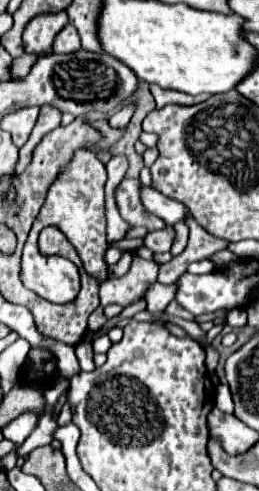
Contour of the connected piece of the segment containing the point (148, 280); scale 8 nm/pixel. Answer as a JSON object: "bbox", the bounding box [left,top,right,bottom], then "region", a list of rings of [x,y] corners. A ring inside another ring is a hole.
{"bbox":[99,254,159,306],"region":[[[133,254],[133,264],[129,272],[123,278],[105,282],[99,288],[101,306],[107,306],[107,304],[129,306],[137,300],[143,300],[149,286],[157,282],[157,270],[159,266],[153,260],[143,260],[137,254]]]}

